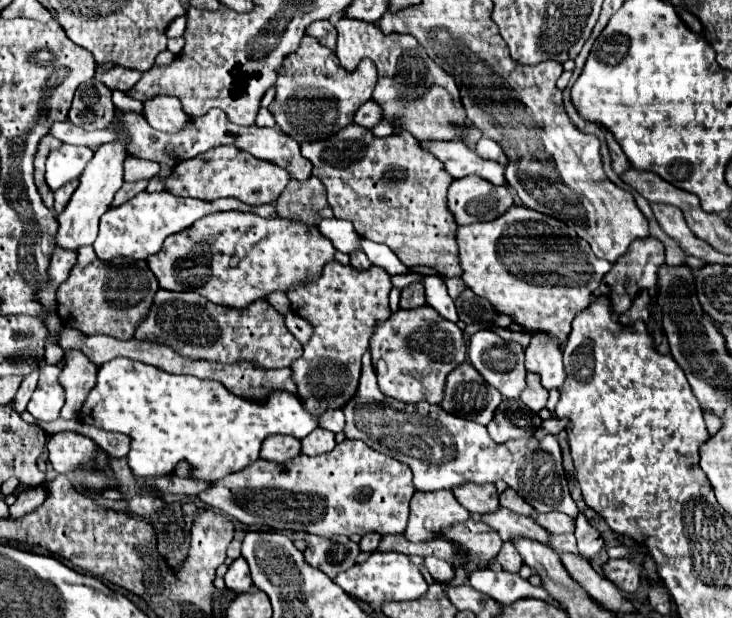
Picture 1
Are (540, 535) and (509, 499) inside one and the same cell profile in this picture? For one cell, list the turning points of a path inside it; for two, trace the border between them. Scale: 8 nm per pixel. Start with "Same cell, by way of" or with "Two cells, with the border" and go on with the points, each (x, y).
Two cells, with the border (499, 505), (502, 505), (504, 508), (507, 508), (508, 510), (512, 510), (512, 512), (517, 512), (518, 514), (523, 514), (534, 518)

